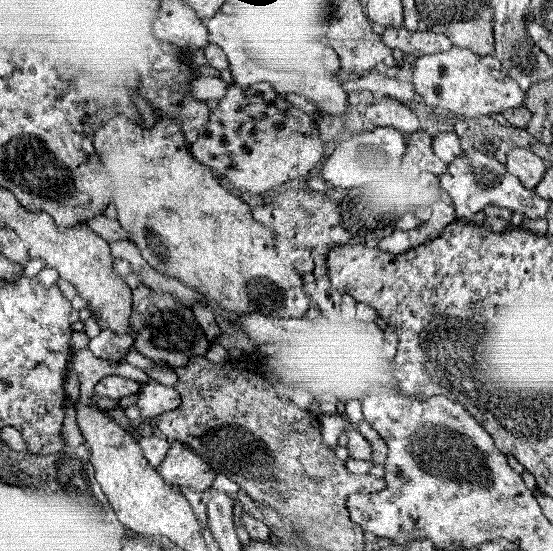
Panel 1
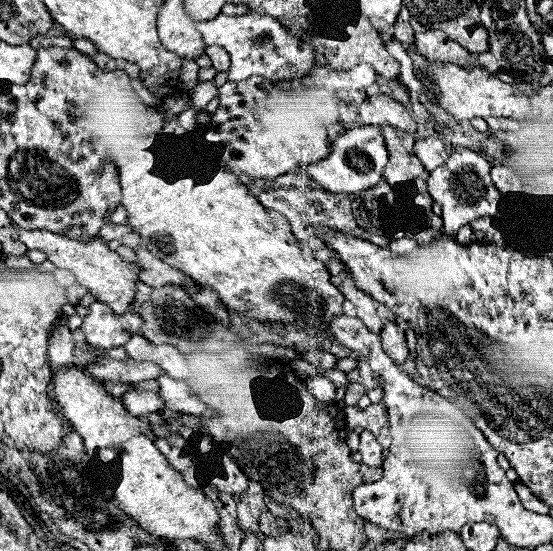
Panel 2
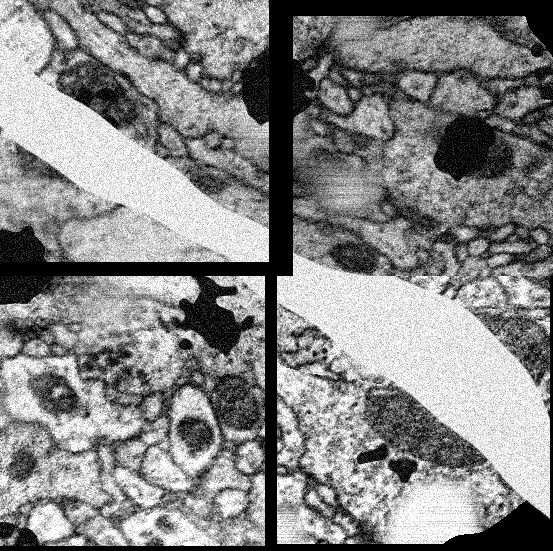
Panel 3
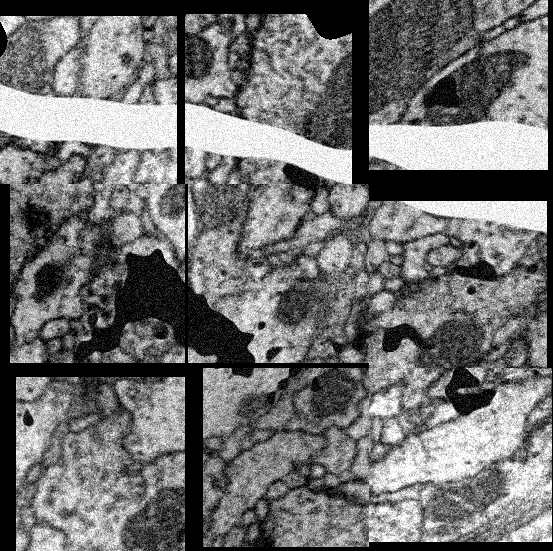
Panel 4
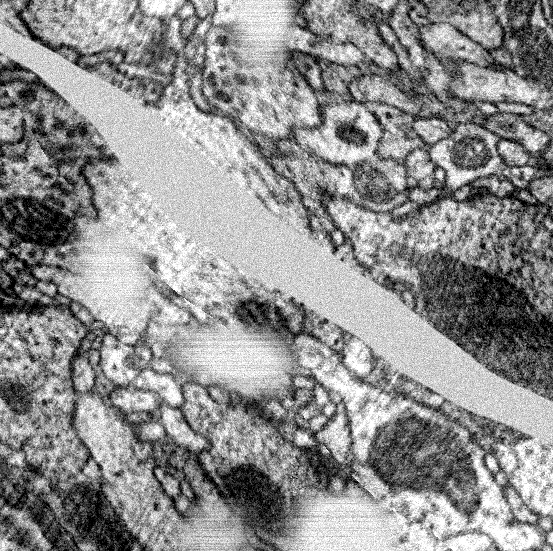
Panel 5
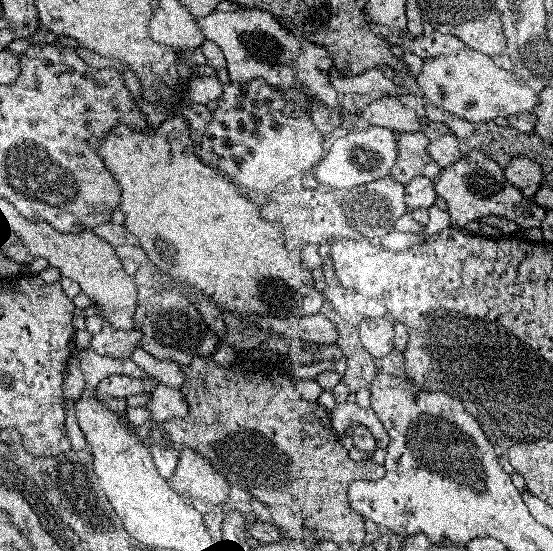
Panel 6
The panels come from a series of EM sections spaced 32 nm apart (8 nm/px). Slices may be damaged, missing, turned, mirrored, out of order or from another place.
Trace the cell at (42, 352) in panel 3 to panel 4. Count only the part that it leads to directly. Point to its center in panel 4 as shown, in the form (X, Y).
(56, 328)

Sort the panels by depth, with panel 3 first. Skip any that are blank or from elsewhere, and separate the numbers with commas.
3, 1, 6, 4, 2, 5

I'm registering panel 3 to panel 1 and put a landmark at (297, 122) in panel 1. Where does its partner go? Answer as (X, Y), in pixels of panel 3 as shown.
(130, 383)

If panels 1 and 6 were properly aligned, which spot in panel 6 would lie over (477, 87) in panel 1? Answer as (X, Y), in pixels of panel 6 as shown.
(486, 89)

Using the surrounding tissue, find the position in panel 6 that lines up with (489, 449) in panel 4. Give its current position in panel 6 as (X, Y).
(137, 512)

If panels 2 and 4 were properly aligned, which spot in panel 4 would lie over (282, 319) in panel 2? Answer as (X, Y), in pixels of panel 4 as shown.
(320, 314)

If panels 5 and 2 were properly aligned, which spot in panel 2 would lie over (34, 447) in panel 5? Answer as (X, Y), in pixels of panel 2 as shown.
(11, 416)

